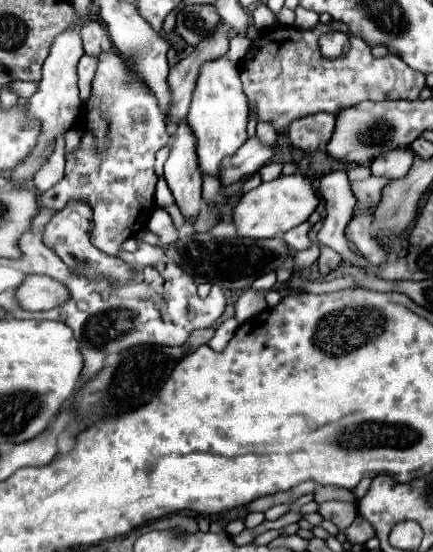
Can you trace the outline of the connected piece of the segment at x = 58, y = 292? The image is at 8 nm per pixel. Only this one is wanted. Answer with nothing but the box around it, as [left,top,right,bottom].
[16,275,70,311]

